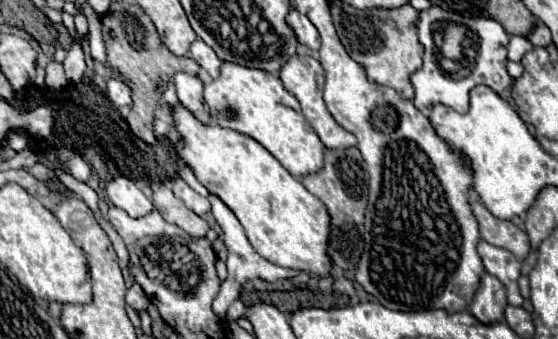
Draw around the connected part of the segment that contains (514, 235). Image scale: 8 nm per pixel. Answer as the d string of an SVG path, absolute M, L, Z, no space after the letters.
M471 200L473 216L479 224L481 238L493 246L503 246L505 250L513 252L521 262L529 254L529 238L523 230L519 230L513 222L495 218L479 200Z

